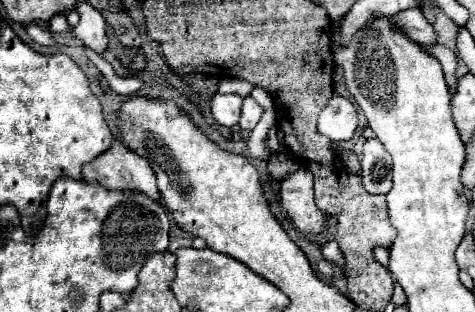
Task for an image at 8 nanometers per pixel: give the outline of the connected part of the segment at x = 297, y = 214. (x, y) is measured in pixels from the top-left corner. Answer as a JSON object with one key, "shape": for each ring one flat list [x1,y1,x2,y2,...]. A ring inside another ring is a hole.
{"shape":[[306,168,286,174,280,182,280,204,300,232,318,236,328,226,328,214,314,204,312,178,312,172]]}

